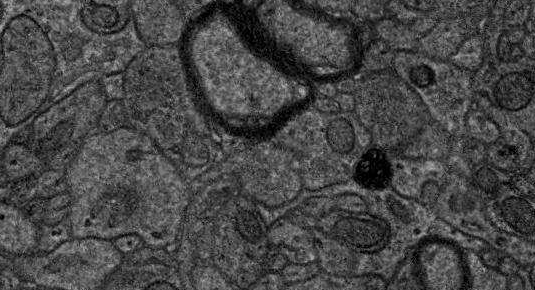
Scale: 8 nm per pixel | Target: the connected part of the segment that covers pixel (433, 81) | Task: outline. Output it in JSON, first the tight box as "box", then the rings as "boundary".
{"box":[391,51,475,138],"boundary":[[[396,51],[391,70],[414,90],[427,107],[431,120],[438,123],[451,138],[468,138],[466,119],[475,107],[473,94],[473,73],[449,61],[438,61],[417,51]]]}

